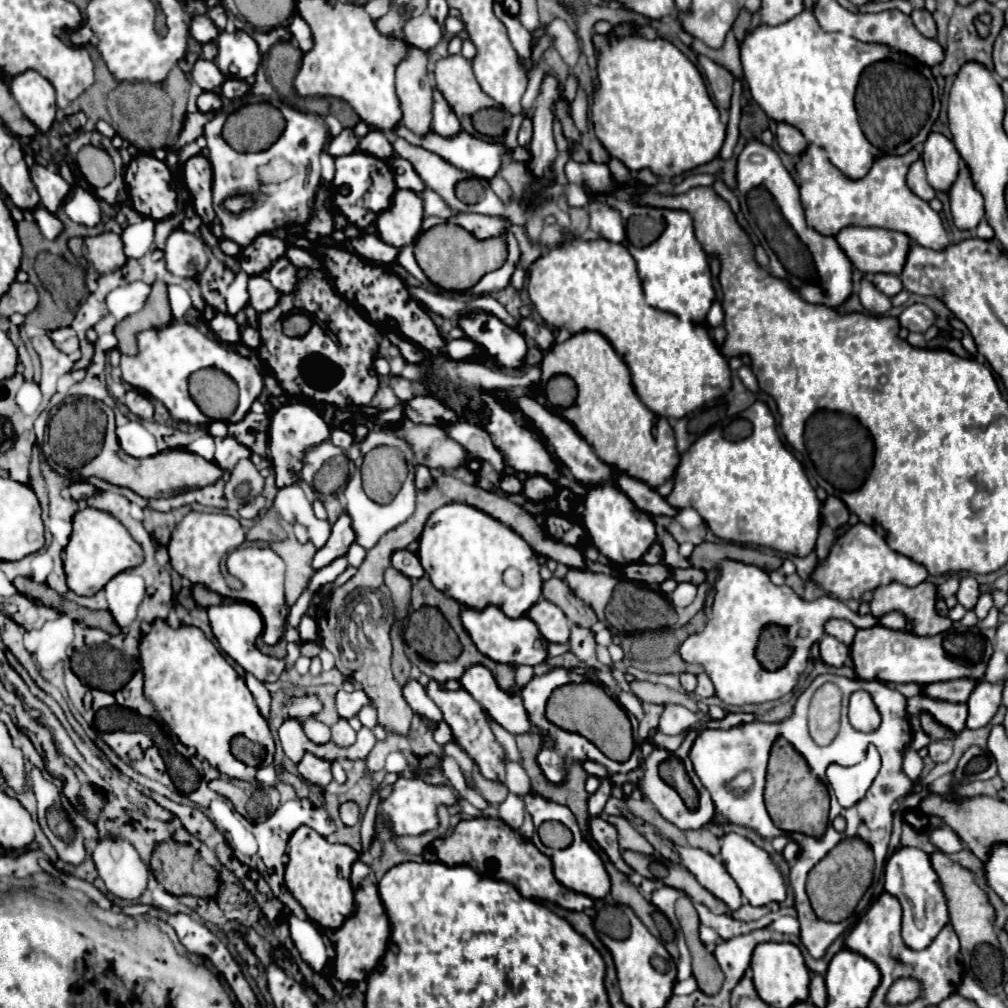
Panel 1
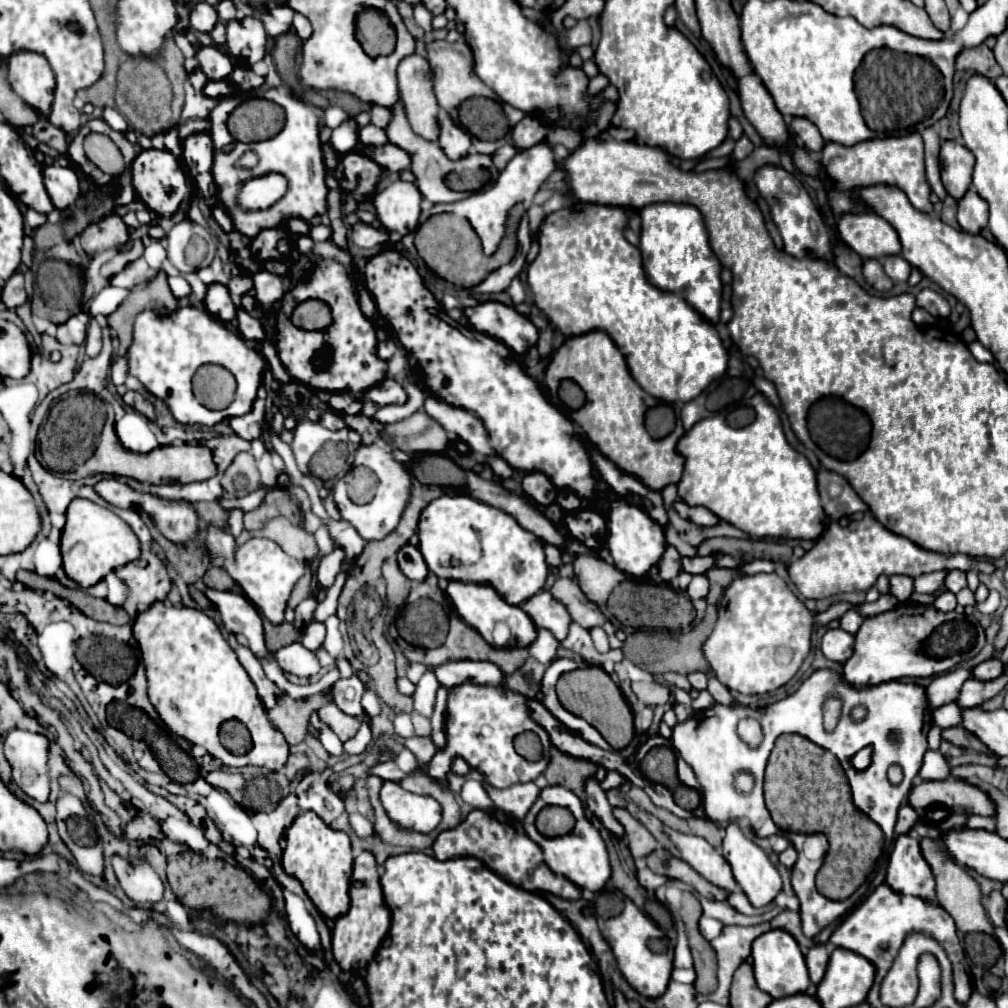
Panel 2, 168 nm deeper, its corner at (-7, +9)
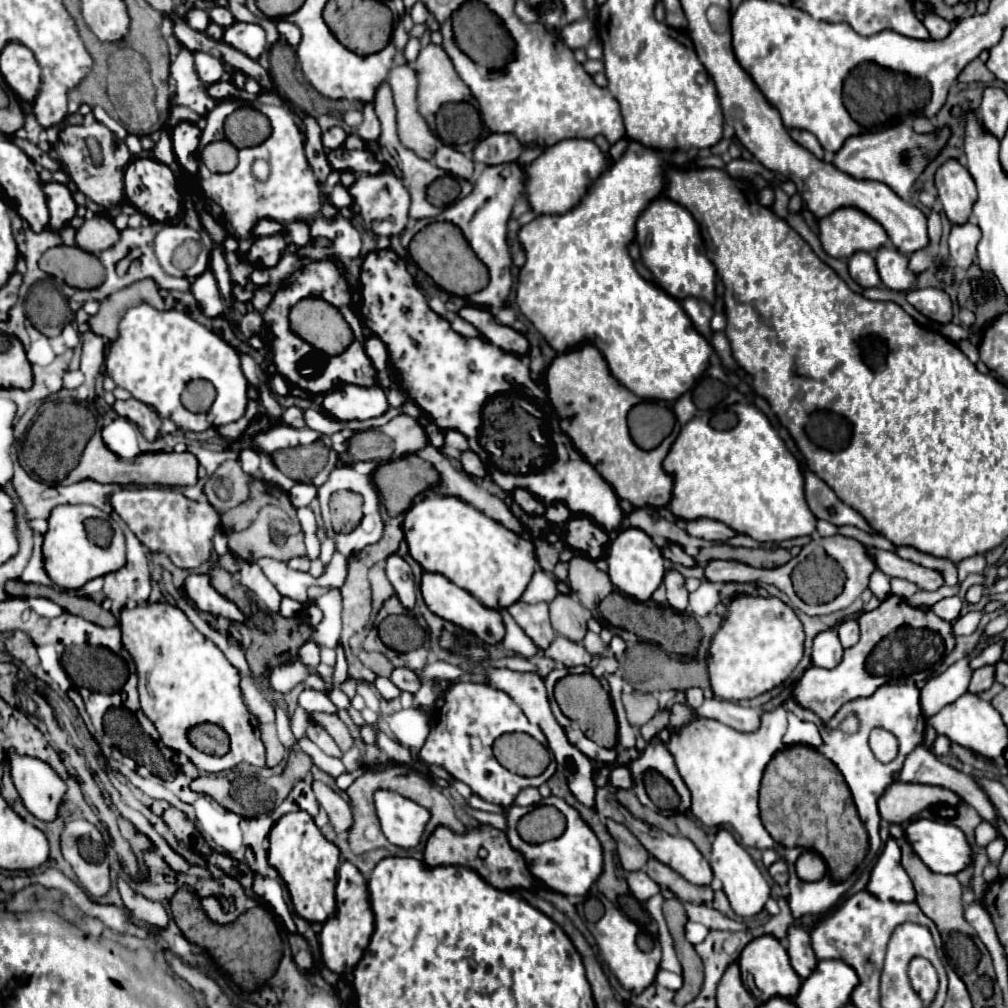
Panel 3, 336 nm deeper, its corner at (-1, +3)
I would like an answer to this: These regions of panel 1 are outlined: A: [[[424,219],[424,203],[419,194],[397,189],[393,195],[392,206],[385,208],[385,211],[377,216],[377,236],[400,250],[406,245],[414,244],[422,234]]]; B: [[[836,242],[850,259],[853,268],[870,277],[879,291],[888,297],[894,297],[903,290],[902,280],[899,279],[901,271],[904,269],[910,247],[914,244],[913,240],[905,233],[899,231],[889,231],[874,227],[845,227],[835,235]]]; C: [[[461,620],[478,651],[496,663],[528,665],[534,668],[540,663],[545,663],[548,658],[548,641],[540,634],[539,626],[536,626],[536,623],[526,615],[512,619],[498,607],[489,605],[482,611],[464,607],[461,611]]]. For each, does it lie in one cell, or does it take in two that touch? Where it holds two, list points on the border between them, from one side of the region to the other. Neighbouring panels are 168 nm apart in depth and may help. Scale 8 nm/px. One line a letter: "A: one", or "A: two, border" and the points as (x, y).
A: one
B: two, border (869, 276), (876, 272), (891, 273), (898, 276)
C: one

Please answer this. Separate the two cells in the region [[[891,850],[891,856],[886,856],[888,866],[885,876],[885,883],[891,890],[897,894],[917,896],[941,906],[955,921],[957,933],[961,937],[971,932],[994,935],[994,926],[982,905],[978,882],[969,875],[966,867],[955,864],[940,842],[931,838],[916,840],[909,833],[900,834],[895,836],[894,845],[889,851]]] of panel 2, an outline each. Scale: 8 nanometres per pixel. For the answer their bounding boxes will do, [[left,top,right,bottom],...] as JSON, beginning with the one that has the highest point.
[[885,833,936,903],[919,838,994,937]]

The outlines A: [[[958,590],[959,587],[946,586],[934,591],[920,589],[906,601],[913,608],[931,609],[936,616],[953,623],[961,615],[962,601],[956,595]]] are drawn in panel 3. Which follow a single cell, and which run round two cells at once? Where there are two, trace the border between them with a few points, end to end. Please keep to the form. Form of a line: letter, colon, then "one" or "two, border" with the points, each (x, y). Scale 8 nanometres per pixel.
A: two, border (956, 595), (943, 597), (929, 608)

